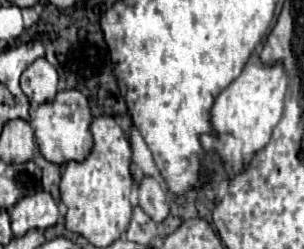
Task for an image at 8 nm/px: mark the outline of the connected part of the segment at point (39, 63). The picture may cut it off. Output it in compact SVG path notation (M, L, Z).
M36 58L22 72L20 86L30 102L36 102L36 104L54 102L56 86L58 86L58 72L46 58Z

